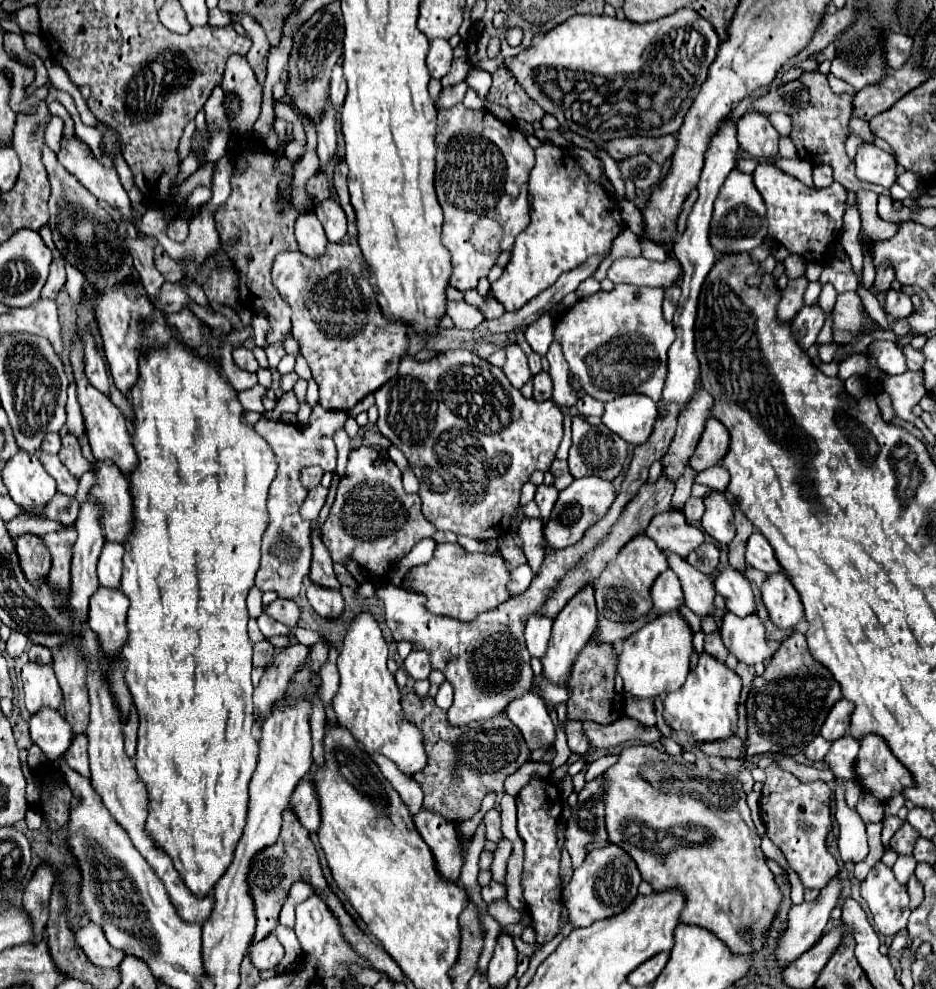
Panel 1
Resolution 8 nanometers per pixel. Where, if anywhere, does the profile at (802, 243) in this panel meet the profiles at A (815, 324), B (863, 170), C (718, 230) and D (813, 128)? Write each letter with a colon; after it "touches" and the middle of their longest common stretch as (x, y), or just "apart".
A: apart
B: apart
C: touches (763, 202)
D: touches (840, 184)

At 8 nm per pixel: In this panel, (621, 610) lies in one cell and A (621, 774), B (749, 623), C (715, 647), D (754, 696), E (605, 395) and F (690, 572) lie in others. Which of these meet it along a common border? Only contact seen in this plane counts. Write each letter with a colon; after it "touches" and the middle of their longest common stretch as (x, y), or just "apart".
A: apart
B: apart
C: apart
D: apart
E: apart
F: touches (666, 558)

